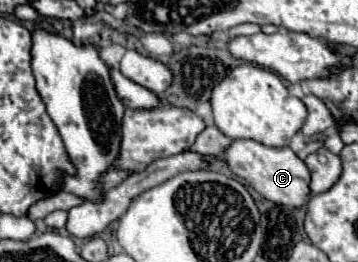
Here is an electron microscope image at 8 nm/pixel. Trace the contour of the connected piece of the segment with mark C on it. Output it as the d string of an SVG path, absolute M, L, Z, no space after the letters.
M234 140L222 154L222 160L228 164L230 172L238 178L246 180L260 196L284 204L290 208L306 206L306 200L310 198L310 172L290 148L270 148L256 140Z

